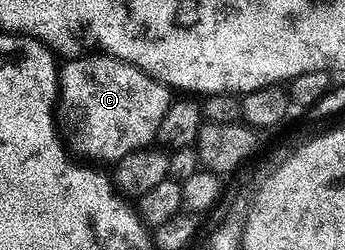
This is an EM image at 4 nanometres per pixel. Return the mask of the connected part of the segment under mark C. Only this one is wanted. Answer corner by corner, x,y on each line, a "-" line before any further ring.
86,53
60,64
55,106
57,129
66,148
78,160
88,161
93,165
113,165
118,159
127,157
127,153
135,153
156,140
163,113
167,113
171,102
169,95
170,88
143,73
135,65
124,63
114,55

